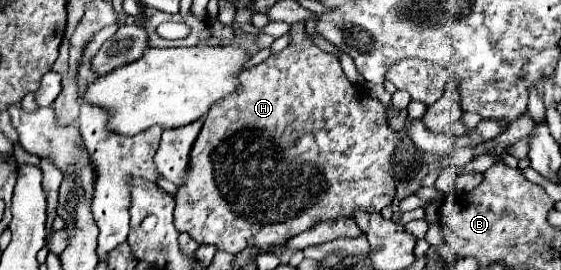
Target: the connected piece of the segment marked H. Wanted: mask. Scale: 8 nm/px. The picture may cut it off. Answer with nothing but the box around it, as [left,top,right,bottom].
[174,25,398,253]

